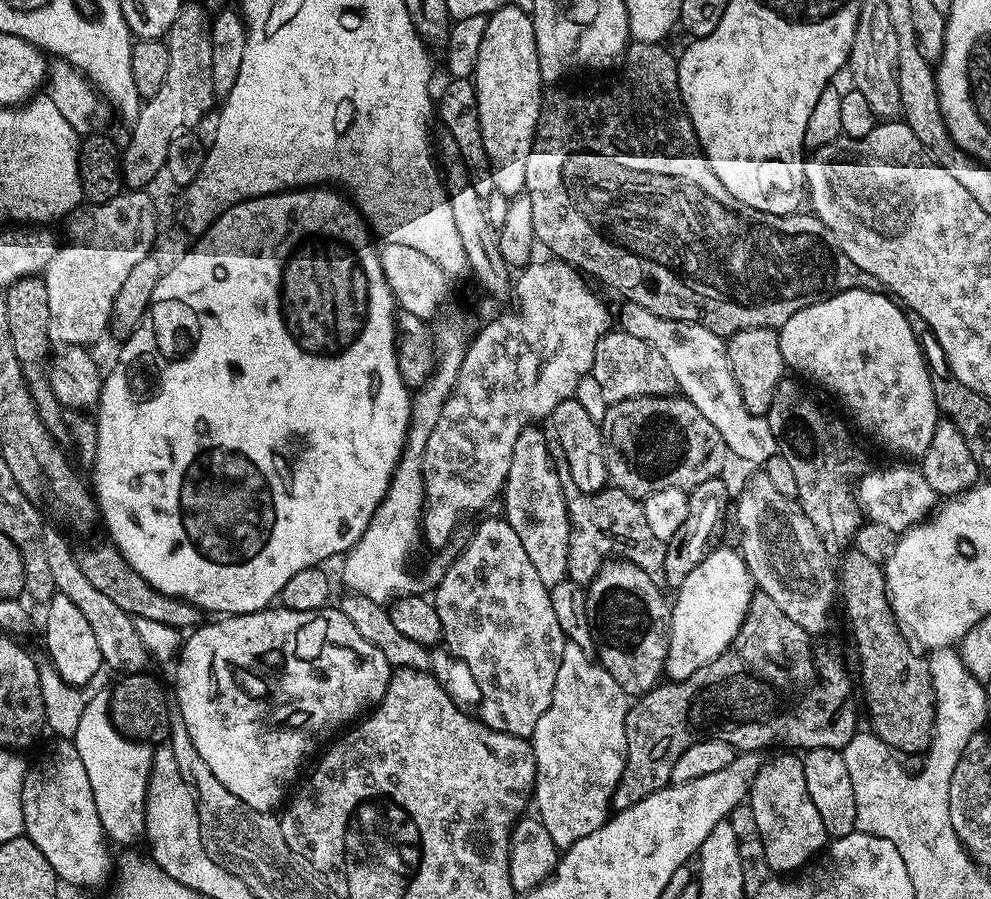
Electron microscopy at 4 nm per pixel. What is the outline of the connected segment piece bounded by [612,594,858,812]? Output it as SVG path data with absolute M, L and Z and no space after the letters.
M753 595L734 642L718 659L690 674L690 678L669 683L665 696L663 687L657 686L631 701L626 714L628 749L624 773L612 795L612 808L621 812L634 806L634 802L642 802L642 798L668 787L672 783L674 762L678 762L678 757L694 746L694 742L721 740L741 753L759 753L760 748L768 748L771 744L789 744L792 750L844 749L858 731L857 725L840 724L836 717L848 700L848 672L834 653L824 648L816 652L812 640L809 632L790 622L790 618L774 606L774 598Z

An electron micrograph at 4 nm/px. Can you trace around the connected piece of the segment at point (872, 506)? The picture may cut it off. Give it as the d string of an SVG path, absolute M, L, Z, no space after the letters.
M919 467L875 468L865 472L854 484L856 502L869 521L882 522L891 532L899 534L913 528L937 507L936 492Z

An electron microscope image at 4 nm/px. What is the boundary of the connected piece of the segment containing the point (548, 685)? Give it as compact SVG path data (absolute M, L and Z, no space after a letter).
M503 518L482 521L473 530L468 545L457 554L456 561L444 568L444 576L440 579L440 583L435 585L434 592L436 592L434 603L438 610L438 618L442 618L443 643L449 652L470 666L470 671L474 674L474 679L478 682L478 687L481 690L483 703L486 707L488 706L489 714L496 719L491 721L491 728L499 732L509 732L515 736L531 737L534 726L538 726L538 718L542 718L542 714L546 714L546 710L550 706L550 698L554 690L554 678L558 678L558 666L562 662L562 650L566 641L562 634L562 626L558 626L558 617L554 615L551 591L542 582L542 578L538 578L538 570L534 570L534 565L531 564L518 534L514 534L514 526L510 526L507 520Z

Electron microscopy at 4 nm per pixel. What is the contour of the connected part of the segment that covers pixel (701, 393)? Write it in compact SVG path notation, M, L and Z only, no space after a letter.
M625 303L623 307L619 327L626 334L634 334L634 338L642 338L642 342L650 342L650 346L662 354L666 366L670 366L679 395L698 406L699 412L714 425L714 430L722 434L722 442L726 442L735 459L737 456L748 464L756 464L752 466L763 466L771 456L777 455L774 430L770 430L767 419L750 414L742 402L738 382L734 382L730 370L725 337L714 334L714 330L706 330L701 324L662 318L637 304Z

